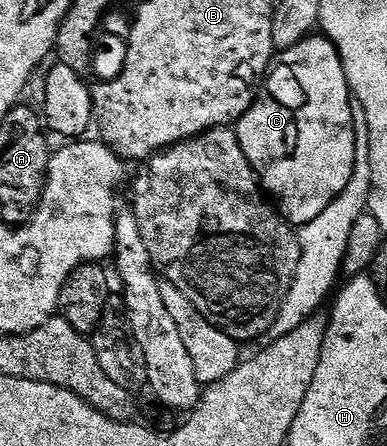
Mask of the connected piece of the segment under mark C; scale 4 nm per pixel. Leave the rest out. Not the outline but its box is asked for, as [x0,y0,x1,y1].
[234,35,355,227]

